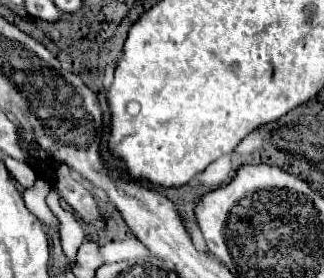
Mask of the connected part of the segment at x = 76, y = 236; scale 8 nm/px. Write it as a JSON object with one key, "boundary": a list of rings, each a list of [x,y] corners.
{"boundary":[[[55,189],[47,195],[47,205],[51,207],[51,211],[53,211],[53,213],[59,217],[59,221],[61,221],[61,227],[59,227],[59,239],[61,239],[61,245],[63,245],[65,255],[69,257],[69,261],[73,261],[77,249],[79,249],[81,243],[85,241],[83,225],[77,221],[77,217],[75,217],[73,213],[61,209],[61,205],[59,205],[59,197],[57,197]]]}

